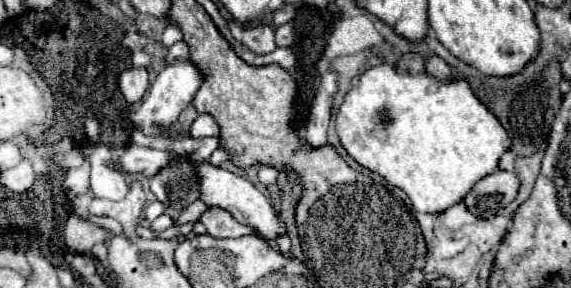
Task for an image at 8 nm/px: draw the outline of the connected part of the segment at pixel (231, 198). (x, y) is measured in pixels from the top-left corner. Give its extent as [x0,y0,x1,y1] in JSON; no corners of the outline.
[197,164,285,240]

